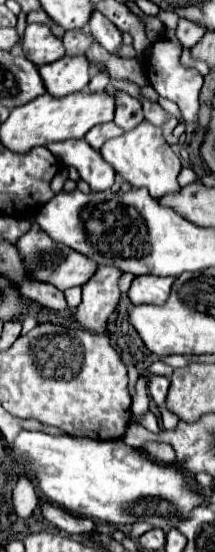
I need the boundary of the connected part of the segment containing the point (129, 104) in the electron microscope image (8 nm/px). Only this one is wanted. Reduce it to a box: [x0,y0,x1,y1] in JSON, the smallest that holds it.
[108,88,144,132]

